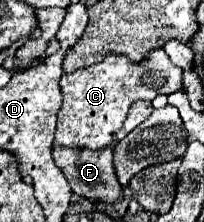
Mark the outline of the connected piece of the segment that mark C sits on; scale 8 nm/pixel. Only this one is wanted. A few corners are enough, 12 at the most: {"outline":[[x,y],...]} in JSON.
{"outline":[[164,49],[64,73],[54,145],[112,143],[136,99],[182,89]]}

